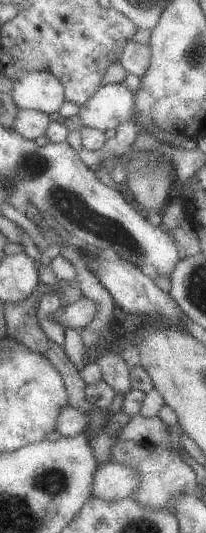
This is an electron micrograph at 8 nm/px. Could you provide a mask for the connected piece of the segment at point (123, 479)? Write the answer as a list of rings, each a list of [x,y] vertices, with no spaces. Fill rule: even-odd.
[[[104,462],[98,465],[91,483],[91,497],[114,501],[131,498],[138,485],[138,475],[131,467]]]

